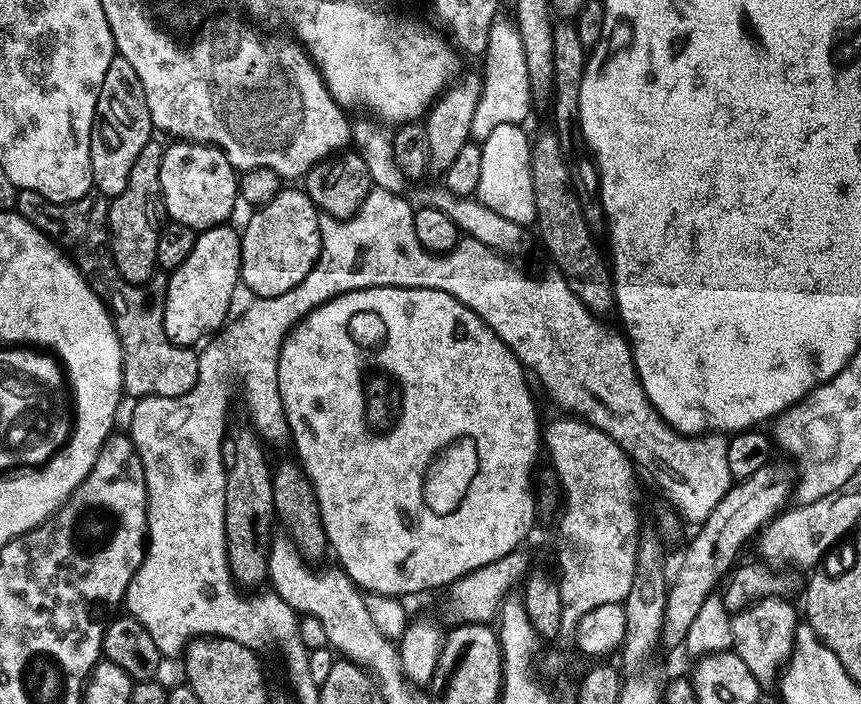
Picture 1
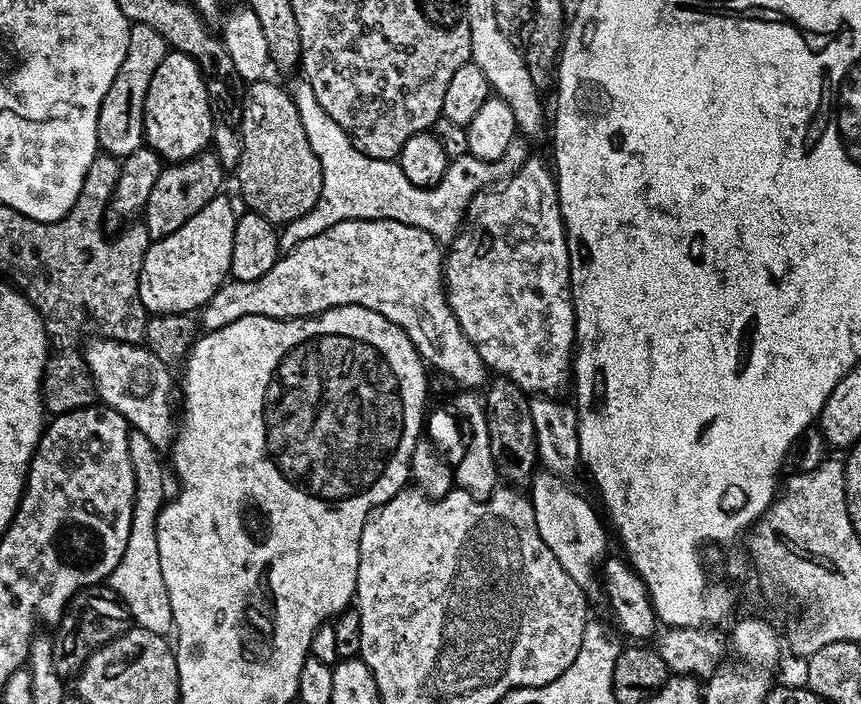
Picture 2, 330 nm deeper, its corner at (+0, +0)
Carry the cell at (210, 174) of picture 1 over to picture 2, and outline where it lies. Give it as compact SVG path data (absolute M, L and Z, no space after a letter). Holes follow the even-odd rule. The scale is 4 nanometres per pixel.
M172 50L166 58L162 58L158 70L154 70L154 78L150 78L150 90L146 90L144 103L144 139L147 147L154 149L164 162L191 160L211 145L212 123L208 95L204 85L204 75L198 70L194 58Z

